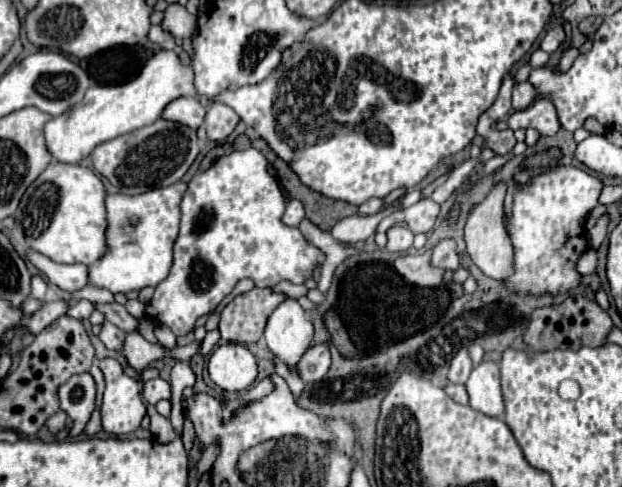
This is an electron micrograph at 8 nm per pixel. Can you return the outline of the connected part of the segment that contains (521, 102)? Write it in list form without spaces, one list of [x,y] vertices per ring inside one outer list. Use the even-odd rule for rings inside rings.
[[[529,82],[515,84],[515,88],[513,88],[513,108],[525,110],[533,102],[535,102],[535,88]]]

